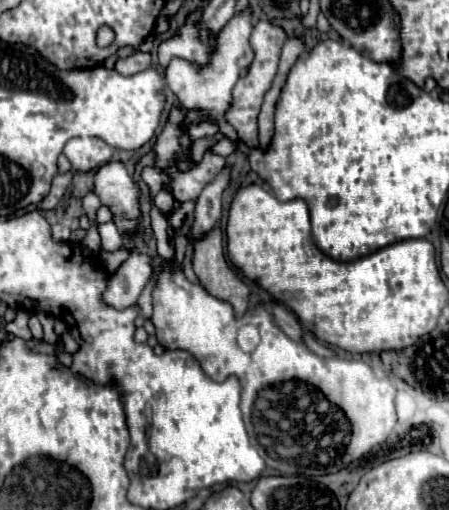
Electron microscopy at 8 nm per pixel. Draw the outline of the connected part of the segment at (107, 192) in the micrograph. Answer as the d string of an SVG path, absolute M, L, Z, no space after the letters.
M109 161L97 169L93 193L111 207L119 231L135 231L141 217L139 189L121 161Z

